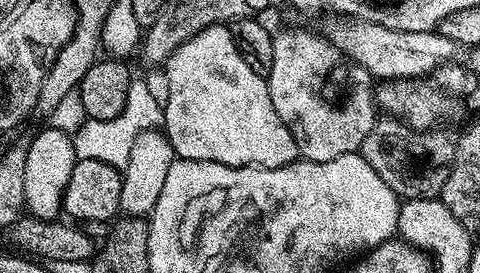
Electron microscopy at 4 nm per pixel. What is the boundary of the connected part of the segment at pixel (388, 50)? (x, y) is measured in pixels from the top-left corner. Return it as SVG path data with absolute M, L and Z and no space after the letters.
M348 19L346 23L340 23L330 31L330 38L336 47L340 47L346 55L354 62L360 63L375 80L409 80L418 79L427 76L428 72L435 72L445 64L457 60L458 53L461 53L462 47L447 36L440 35L437 30L428 32L418 31L396 31L395 29L376 24L374 21Z

